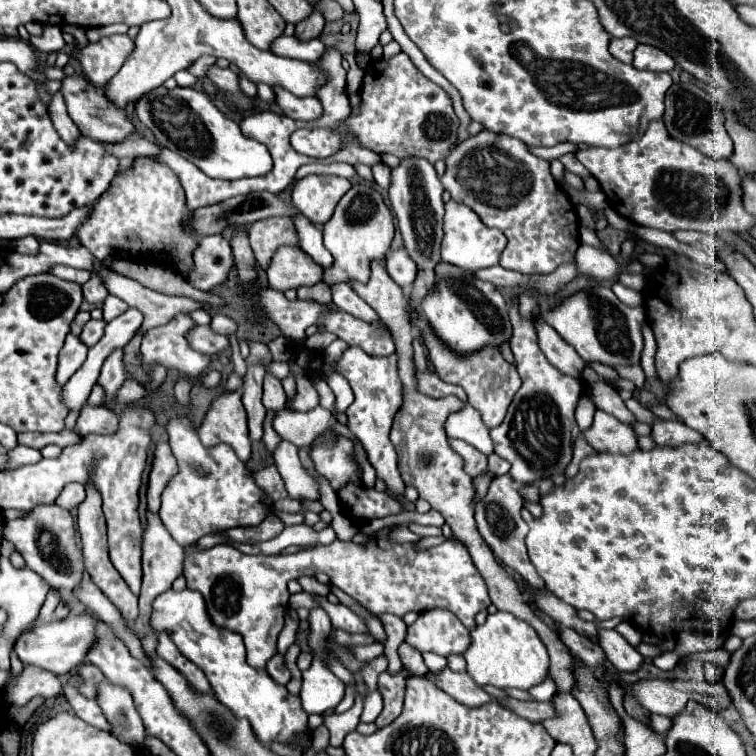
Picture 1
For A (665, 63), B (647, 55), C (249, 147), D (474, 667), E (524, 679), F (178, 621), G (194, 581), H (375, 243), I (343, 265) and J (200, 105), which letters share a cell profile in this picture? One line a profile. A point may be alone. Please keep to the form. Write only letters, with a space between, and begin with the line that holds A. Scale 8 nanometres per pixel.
A B
C J
D E
F
G
H I

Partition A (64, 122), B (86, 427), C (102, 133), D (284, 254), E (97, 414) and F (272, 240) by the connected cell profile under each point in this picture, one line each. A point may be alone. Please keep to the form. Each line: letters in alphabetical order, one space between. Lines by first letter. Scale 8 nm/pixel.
A
B E
C
D
F

